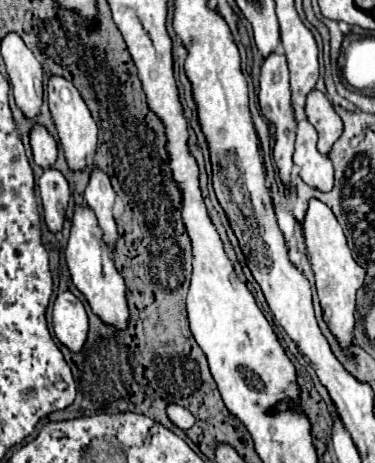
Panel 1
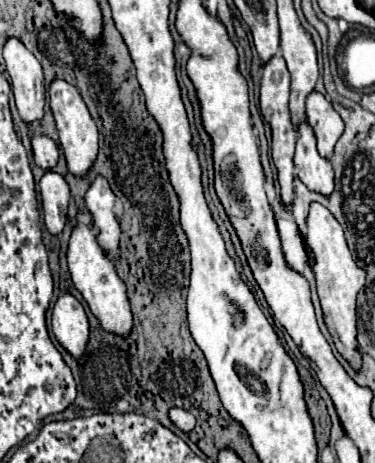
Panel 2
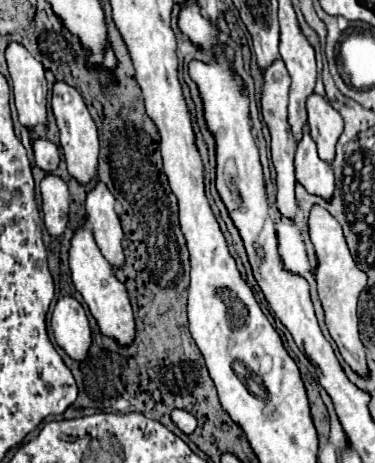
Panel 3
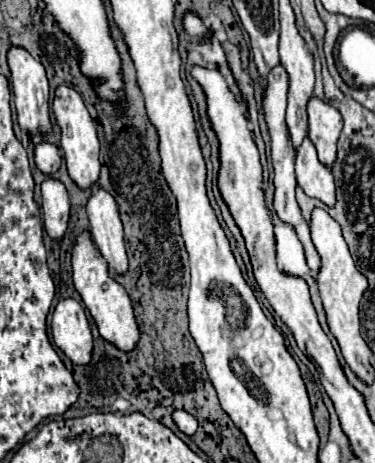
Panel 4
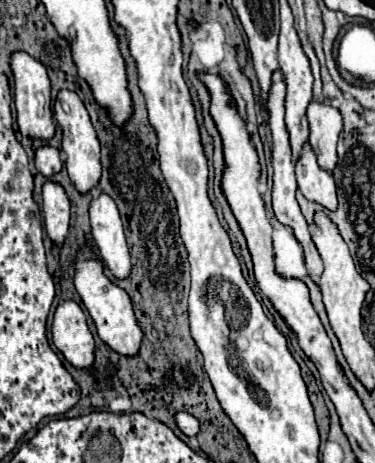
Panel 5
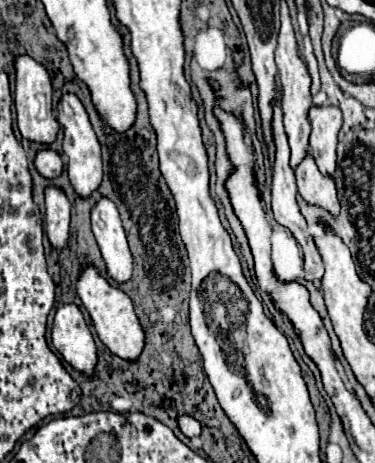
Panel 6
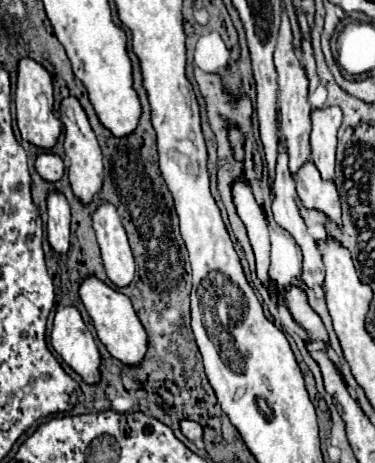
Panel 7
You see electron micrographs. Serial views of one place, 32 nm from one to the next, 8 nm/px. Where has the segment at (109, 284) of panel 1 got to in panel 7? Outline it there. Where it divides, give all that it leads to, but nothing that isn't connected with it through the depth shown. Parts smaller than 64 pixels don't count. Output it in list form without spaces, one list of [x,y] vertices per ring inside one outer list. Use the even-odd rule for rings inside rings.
[[[90,276],[82,282],[80,298],[82,298],[82,302],[94,322],[96,334],[98,334],[100,342],[106,346],[106,350],[126,366],[142,364],[146,350],[148,350],[148,334],[146,334],[144,326],[140,324],[140,320],[132,308],[132,302],[122,292],[106,286],[102,280],[98,280],[94,276]]]

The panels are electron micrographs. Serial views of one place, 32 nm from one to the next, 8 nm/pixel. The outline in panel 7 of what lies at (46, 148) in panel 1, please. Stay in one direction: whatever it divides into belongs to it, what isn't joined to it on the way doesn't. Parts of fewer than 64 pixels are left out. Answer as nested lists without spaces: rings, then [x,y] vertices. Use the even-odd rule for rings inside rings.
[[[40,154],[36,160],[36,170],[46,182],[58,182],[64,176],[64,162],[56,154]]]

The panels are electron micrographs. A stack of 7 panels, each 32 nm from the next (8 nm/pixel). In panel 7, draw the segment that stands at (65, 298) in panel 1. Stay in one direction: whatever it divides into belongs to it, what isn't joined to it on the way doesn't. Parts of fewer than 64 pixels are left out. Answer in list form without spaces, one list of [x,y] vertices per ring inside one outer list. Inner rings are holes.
[[[74,306],[58,308],[52,326],[52,348],[62,360],[78,372],[86,384],[98,384],[100,378],[100,352],[94,336],[82,322],[80,312]]]

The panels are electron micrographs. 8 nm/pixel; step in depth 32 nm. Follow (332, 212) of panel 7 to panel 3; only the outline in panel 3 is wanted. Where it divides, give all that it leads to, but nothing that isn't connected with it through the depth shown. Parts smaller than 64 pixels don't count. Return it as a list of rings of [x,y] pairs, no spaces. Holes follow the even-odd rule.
[[[304,128],[304,138],[296,150],[296,180],[306,188],[308,194],[320,196],[326,202],[332,202],[334,194],[334,174],[332,166],[324,164],[316,154],[316,144]]]

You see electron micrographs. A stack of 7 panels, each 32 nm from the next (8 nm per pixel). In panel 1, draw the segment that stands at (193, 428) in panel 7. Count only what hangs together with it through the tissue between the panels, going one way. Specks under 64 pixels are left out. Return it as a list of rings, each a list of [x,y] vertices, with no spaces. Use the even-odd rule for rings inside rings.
[[[176,404],[168,406],[168,418],[182,430],[190,430],[194,426],[194,416],[186,408],[180,408]]]

